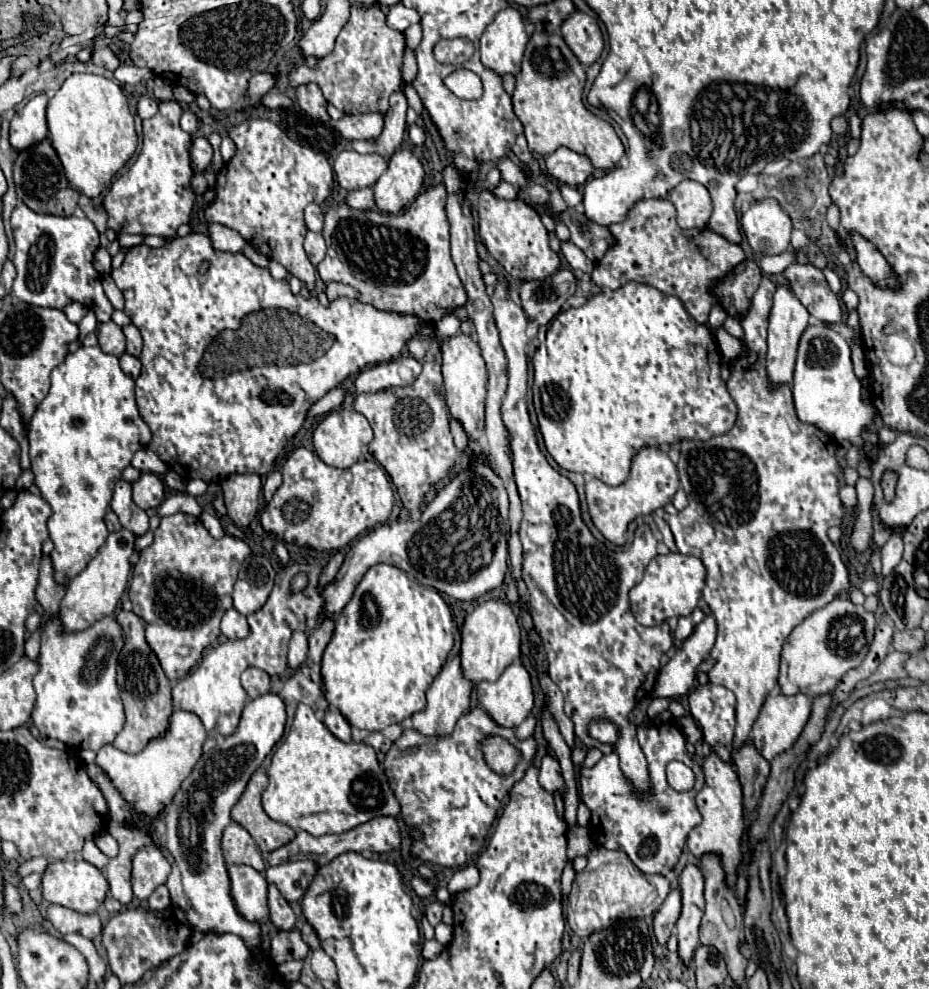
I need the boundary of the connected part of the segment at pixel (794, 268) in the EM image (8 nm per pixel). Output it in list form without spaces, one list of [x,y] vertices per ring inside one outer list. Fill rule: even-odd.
[[[793,263],[783,271],[783,277],[811,317],[833,325],[841,321],[839,299],[829,289],[821,269],[811,263]]]

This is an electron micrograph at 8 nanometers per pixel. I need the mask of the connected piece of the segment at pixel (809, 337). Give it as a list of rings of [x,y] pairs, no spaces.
[[[811,325],[803,331],[793,377],[793,399],[797,417],[803,423],[821,427],[837,441],[849,441],[853,447],[863,447],[863,431],[871,425],[875,409],[861,401],[863,383],[855,377],[851,365],[851,347],[841,333],[829,325]]]

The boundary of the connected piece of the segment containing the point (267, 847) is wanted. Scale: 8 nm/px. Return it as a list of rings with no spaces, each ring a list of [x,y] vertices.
[[[259,767],[251,775],[245,793],[231,809],[231,819],[249,831],[249,835],[255,839],[261,853],[275,851],[295,837],[295,831],[289,825],[273,821],[263,811],[261,793],[265,787],[267,787],[267,775],[265,769]]]

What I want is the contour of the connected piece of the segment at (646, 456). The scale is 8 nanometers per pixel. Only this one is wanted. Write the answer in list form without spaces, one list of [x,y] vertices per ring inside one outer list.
[[[645,447],[635,455],[631,475],[623,485],[609,487],[599,479],[591,479],[585,485],[591,521],[601,531],[601,535],[613,545],[623,545],[629,523],[641,515],[649,515],[655,509],[671,503],[677,489],[679,489],[679,475],[675,465],[667,457],[667,453],[655,447]]]

